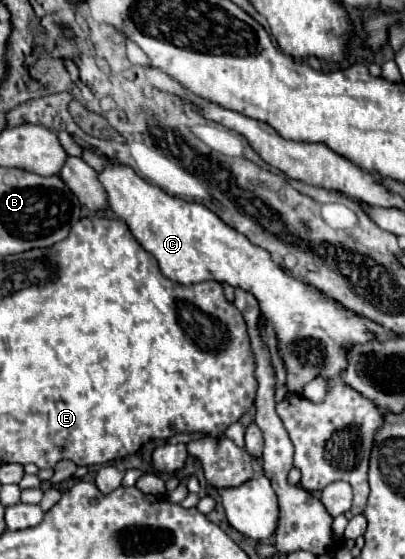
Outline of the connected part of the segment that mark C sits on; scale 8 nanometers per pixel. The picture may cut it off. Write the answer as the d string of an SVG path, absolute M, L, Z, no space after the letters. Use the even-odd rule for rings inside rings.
M105 163L103 173L99 173L99 181L105 187L109 195L109 207L113 213L123 219L133 237L157 259L159 269L165 277L171 281L177 281L181 285L193 285L201 281L217 281L227 283L231 287L243 289L259 301L261 317L265 325L269 325L277 335L277 349L287 369L287 381L285 387L289 393L303 393L303 387L313 381L315 377L323 377L325 383L331 379L337 379L347 369L347 355L357 343L367 343L375 339L375 333L371 329L371 323L361 315L349 315L347 309L343 309L341 303L335 299L319 295L315 289L305 285L303 281L291 277L285 273L269 255L269 251L253 245L245 235L239 235L239 231L231 229L227 223L223 223L213 211L209 211L205 205L195 201L185 201L181 197L169 197L159 187L151 187L145 179L141 179L131 167L117 165L117 163Z

